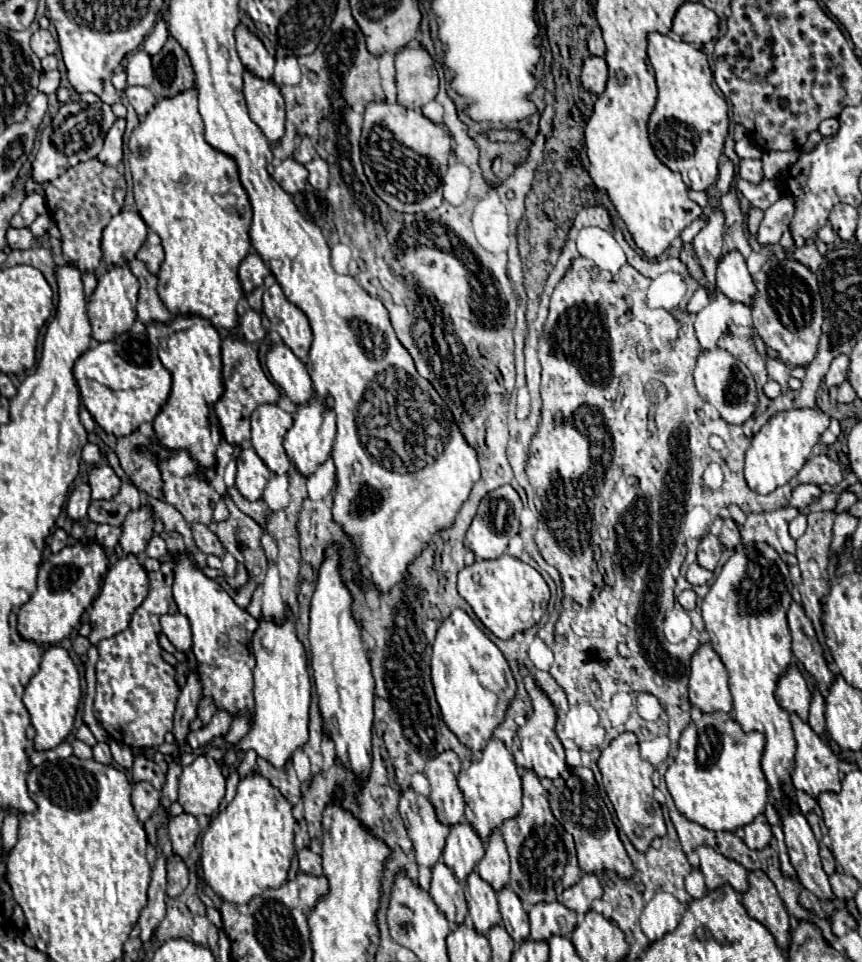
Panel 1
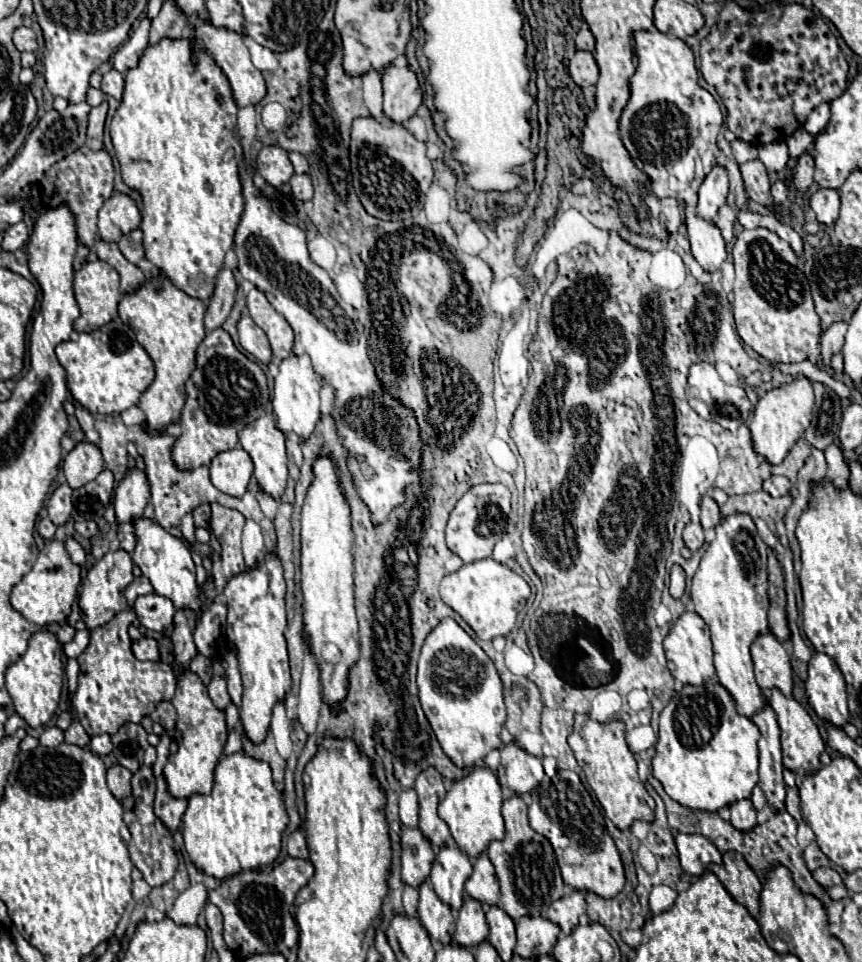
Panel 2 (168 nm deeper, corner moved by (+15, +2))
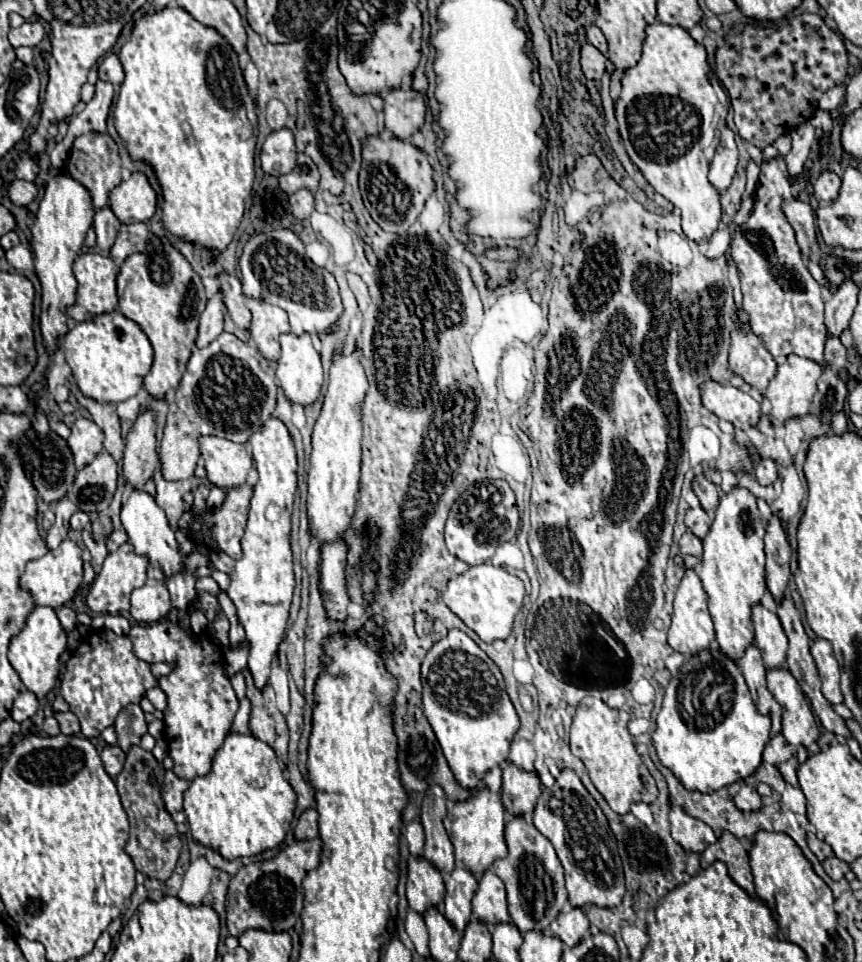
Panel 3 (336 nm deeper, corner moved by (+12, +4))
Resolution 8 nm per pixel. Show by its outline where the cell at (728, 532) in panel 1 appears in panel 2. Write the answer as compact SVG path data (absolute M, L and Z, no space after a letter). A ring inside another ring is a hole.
M705 495L701 501L701 525L703 525L703 529L713 529L717 525L717 521L721 521L719 505L715 503L713 497Z

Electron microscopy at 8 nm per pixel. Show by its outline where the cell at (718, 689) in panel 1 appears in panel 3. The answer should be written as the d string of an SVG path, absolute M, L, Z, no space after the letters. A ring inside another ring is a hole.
M688 569L686 577L682 579L678 591L676 591L676 599L674 599L674 613L672 613L672 625L668 631L668 645L682 653L682 655L696 655L702 649L710 647L710 641L714 639L714 625L708 613L708 605L706 605L706 593L702 589L702 583L696 575L696 571Z

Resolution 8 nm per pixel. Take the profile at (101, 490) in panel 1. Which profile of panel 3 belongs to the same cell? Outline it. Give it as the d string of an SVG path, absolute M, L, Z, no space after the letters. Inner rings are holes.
M80 417L72 425L72 435L68 437L68 447L74 455L76 469L80 471L80 467L86 467L88 463L92 463L92 459L96 455L100 455L100 451L104 449L104 433L100 431L100 427L94 421Z

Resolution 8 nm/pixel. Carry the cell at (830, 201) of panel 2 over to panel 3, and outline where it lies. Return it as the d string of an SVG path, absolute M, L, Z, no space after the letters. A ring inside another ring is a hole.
M832 171L822 173L814 183L814 197L820 203L832 203L832 199L836 199L838 191L840 191L840 177Z

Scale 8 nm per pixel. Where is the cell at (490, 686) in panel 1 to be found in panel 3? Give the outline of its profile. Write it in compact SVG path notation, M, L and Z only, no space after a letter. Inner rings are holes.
M450 629L444 639L440 639L430 647L430 651L422 661L422 687L424 687L424 693L422 693L424 715L436 733L436 739L442 747L442 753L456 781L466 789L478 787L478 783L482 781L482 775L488 769L508 759L512 737L520 727L514 705L510 703L510 697L504 689L504 679L498 665L464 631Z

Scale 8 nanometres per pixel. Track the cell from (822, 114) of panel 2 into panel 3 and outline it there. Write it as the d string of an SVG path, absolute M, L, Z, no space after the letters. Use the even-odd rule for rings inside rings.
M834 87L834 89L828 89L828 91L822 95L818 107L820 107L822 111L832 113L832 111L836 111L836 109L840 107L842 99L844 99L844 87Z

